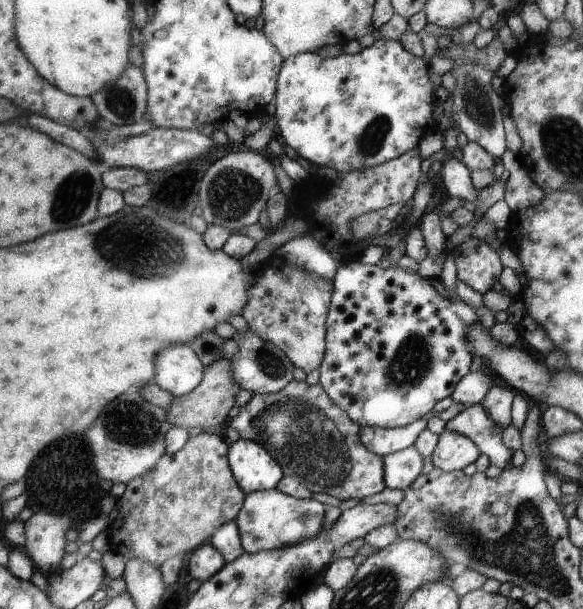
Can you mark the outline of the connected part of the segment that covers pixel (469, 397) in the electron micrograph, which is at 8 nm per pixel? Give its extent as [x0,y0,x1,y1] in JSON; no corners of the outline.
[450,367,493,406]

